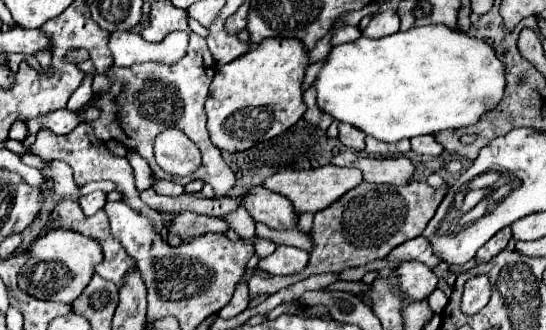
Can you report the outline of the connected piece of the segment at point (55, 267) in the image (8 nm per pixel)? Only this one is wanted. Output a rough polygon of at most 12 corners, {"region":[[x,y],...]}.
{"region":[[76,231],[38,237],[18,275],[36,299],[68,305],[102,261]]}

